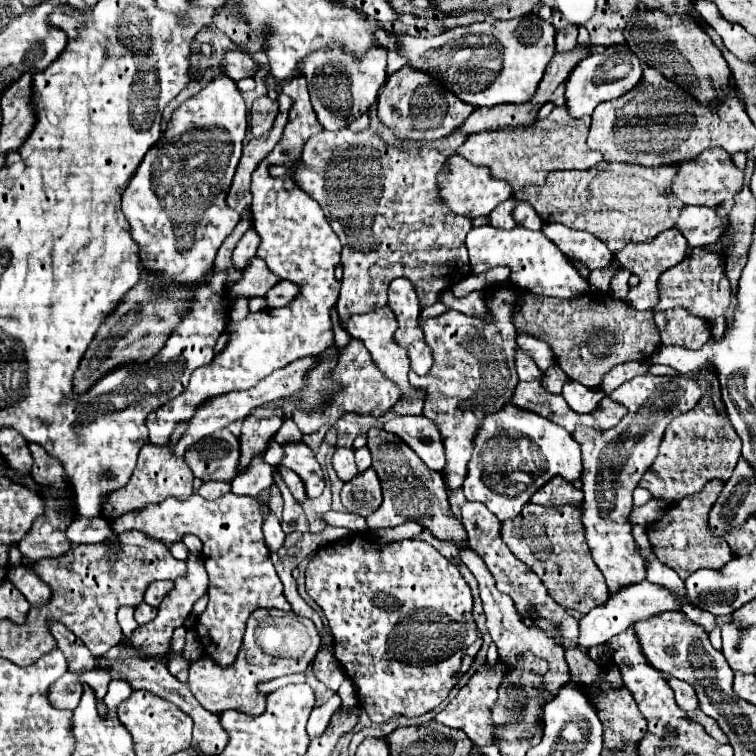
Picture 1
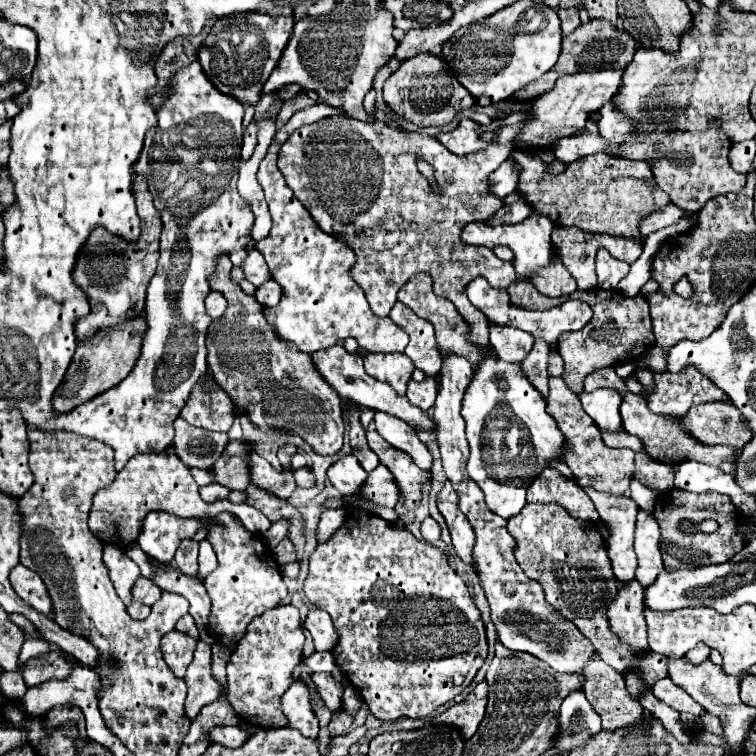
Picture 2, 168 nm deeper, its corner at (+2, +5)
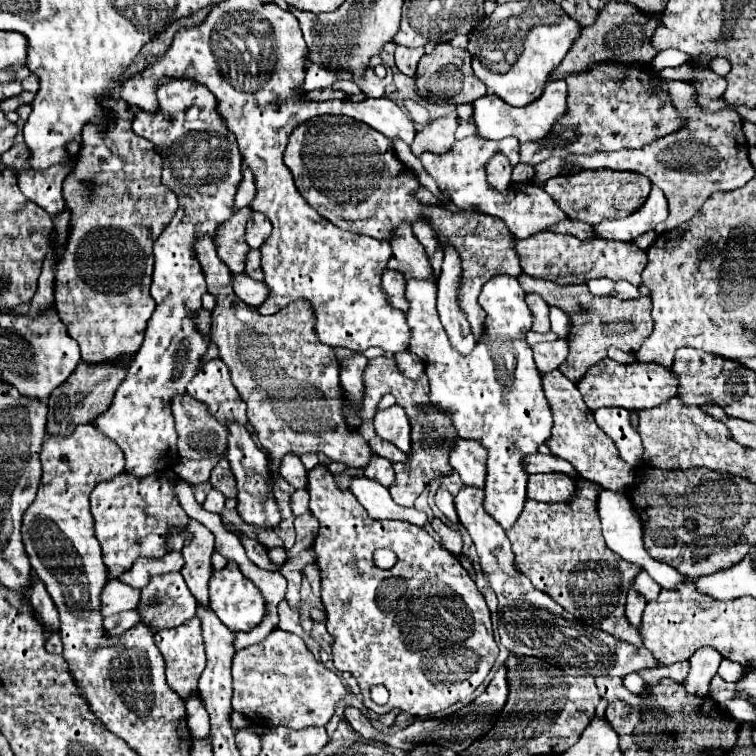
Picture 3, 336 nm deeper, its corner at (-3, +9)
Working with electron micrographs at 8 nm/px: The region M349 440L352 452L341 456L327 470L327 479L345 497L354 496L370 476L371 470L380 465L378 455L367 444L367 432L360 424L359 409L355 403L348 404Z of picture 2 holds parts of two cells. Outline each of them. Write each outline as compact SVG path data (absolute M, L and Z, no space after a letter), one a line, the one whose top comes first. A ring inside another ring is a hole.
M350 403L347 407L350 420L349 440L352 448L351 453L363 466L366 473L370 474L371 470L380 465L378 455L367 444L367 432L364 431L365 429L360 424L360 413L357 405Z
M350 454L341 456L337 462L330 465L327 470L327 479L345 497L354 496L365 482L366 473L356 457Z

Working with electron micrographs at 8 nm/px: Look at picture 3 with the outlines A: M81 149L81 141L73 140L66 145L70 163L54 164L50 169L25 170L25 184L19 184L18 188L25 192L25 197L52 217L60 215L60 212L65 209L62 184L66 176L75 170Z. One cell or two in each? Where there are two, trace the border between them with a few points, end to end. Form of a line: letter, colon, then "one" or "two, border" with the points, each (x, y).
A: one

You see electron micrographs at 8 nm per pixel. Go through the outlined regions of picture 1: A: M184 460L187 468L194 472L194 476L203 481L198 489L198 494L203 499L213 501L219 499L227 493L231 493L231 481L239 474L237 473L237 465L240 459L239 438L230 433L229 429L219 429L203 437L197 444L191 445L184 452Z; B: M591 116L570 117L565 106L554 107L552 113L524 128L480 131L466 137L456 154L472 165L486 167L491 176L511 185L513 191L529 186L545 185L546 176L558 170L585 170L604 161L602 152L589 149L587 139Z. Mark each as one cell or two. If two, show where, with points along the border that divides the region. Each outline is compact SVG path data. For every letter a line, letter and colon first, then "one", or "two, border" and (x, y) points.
A: two, border (203, 482), (207, 480), (221, 480), (230, 483)
B: one

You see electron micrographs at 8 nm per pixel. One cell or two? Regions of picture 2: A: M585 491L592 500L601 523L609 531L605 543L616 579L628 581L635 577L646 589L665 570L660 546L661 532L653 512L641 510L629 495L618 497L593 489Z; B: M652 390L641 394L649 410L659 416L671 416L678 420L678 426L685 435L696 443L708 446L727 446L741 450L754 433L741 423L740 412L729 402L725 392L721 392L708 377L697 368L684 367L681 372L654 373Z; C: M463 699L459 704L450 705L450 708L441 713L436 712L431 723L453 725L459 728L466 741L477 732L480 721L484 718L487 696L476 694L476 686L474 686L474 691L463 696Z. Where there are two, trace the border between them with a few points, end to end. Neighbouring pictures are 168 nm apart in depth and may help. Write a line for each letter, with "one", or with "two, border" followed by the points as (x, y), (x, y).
A: two, border (640, 510), (636, 514), (634, 525), (635, 576)
B: two, border (728, 400), (717, 399), (697, 403), (678, 420)
C: one

